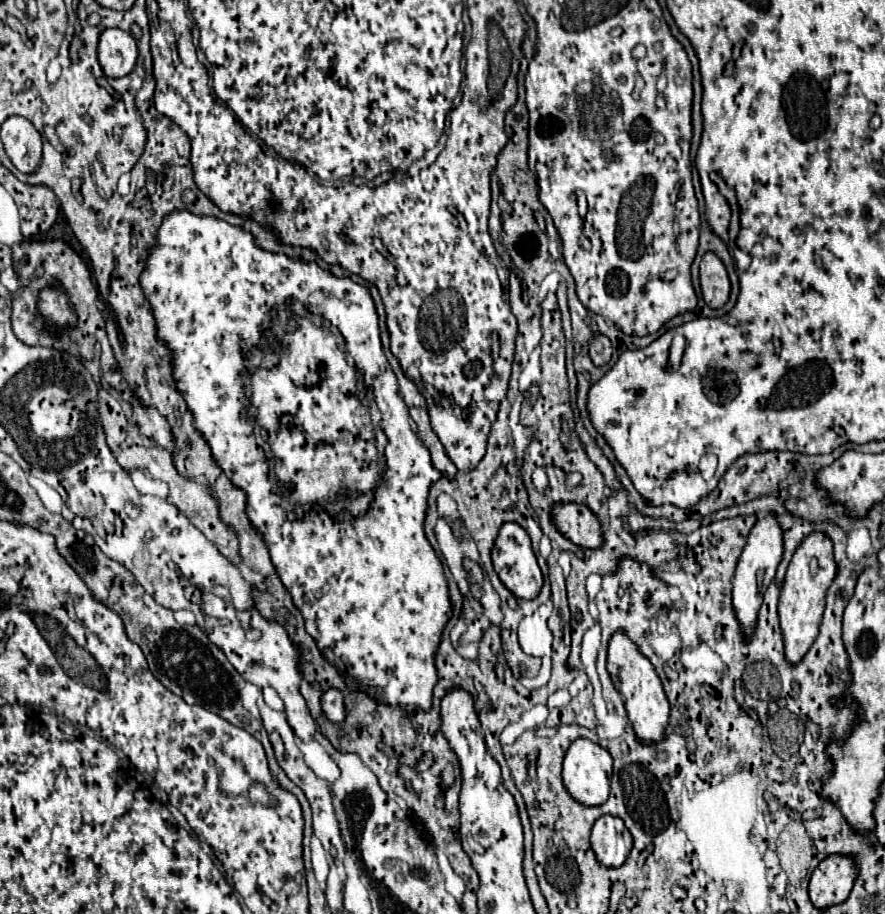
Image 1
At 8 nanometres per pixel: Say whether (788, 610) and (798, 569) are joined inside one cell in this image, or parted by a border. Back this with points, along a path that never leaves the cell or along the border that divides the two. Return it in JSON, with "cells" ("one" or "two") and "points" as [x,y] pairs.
{"cells":"one","points":[[788,589]]}

